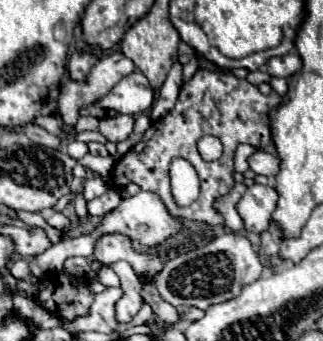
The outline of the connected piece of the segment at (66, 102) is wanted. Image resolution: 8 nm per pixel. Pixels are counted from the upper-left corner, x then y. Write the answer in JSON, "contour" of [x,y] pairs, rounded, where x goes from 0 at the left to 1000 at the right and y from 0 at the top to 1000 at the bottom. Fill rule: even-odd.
{"contour":[[[344,152],[319,164],[269,217],[263,235],[195,235],[183,328],[189,358],[207,370],[232,370],[245,352],[245,328],[294,299],[307,299],[331,270],[393,217],[418,205],[412,182],[387,170],[375,152]]]}

